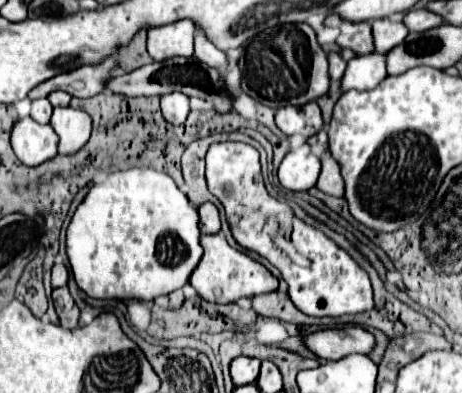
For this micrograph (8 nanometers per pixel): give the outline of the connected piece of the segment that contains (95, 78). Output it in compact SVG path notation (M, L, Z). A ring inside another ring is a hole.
M115 56L107 58L105 62L97 64L97 66L81 66L73 72L65 72L59 74L39 86L35 86L27 98L29 100L37 100L37 98L45 98L55 90L63 90L69 92L71 96L77 98L91 98L99 92L105 90L105 82L109 80L109 70L115 66Z

